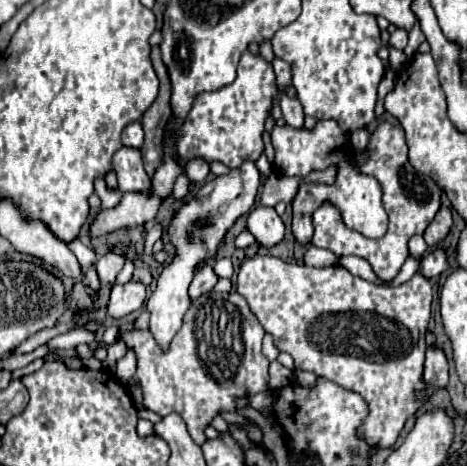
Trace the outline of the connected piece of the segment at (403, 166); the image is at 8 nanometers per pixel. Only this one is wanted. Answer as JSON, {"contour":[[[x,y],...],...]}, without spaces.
{"contour":[[[379,122],[375,132],[371,134],[369,148],[371,148],[371,156],[363,166],[359,166],[359,170],[363,174],[375,176],[383,186],[383,206],[389,214],[387,234],[379,240],[369,240],[369,238],[361,236],[359,232],[349,230],[347,226],[343,226],[339,210],[335,206],[331,206],[329,202],[325,202],[313,214],[315,234],[313,234],[311,244],[315,244],[317,248],[331,250],[335,256],[353,254],[353,256],[365,258],[373,266],[373,270],[379,278],[393,280],[399,274],[405,258],[409,256],[407,254],[409,238],[413,234],[423,234],[425,228],[435,218],[435,214],[441,206],[441,190],[429,176],[415,172],[413,166],[409,164],[409,160],[407,160],[407,142],[405,142],[405,134],[403,134],[401,126],[391,126],[389,122]]]}

